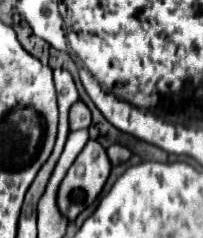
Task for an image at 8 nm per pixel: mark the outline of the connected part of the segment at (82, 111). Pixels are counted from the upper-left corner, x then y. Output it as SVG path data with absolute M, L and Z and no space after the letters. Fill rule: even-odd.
M76 101L76 107L70 109L70 131L86 129L90 127L90 121L90 109L82 101Z

